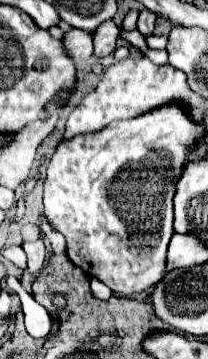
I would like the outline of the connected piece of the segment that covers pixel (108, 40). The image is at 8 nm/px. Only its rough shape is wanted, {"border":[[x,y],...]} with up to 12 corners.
{"border":[[112,19],[94,31],[94,57],[110,57],[120,29]]}

